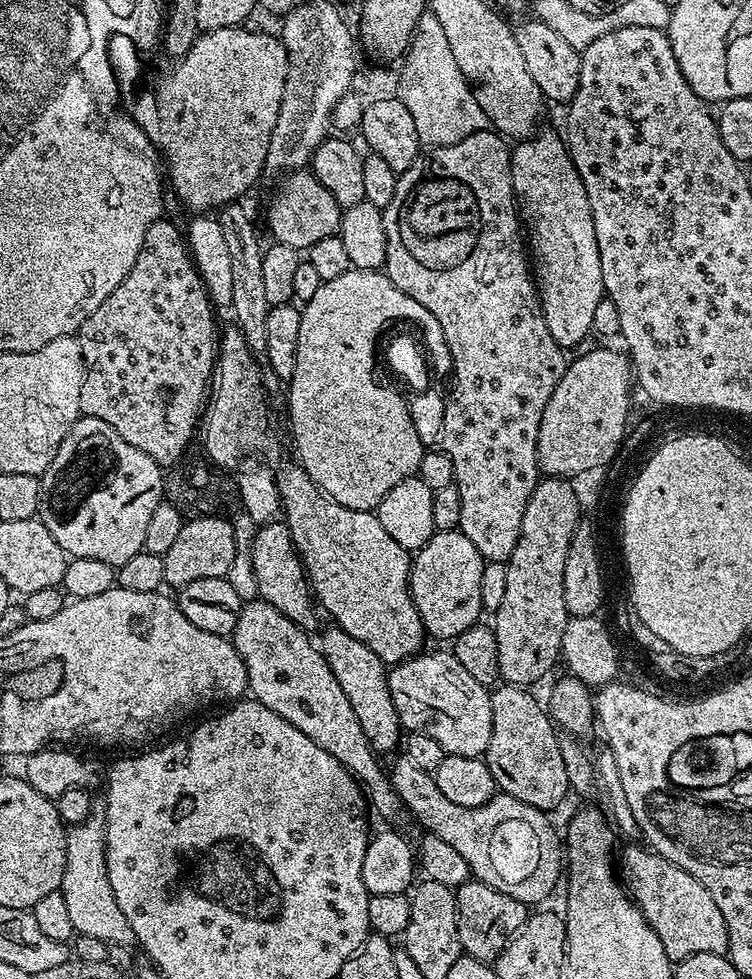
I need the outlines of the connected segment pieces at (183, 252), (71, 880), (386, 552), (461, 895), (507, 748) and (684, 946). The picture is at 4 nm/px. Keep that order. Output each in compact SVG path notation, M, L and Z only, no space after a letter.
M167 218L156 220L142 238L142 250L130 266L130 274L118 282L114 294L82 322L78 339L82 346L84 377L80 410L83 415L102 418L114 426L130 446L150 454L161 466L175 466L189 451L192 435L197 435L202 409L210 392L218 355L218 328L212 317L214 305L186 247L186 236Z
M92 822L73 824L66 831L66 874L62 874L59 892L66 898L66 907L70 913L70 923L76 934L90 934L90 938L102 938L108 944L133 943L130 922L110 890L110 878L106 870L104 854L104 832L96 829Z
M299 463L284 464L280 469L277 467L274 473L283 519L296 543L296 551L304 561L304 571L315 599L321 609L324 607L332 615L331 623L346 630L350 638L358 638L358 642L370 646L370 650L374 650L374 654L378 654L385 665L399 664L401 660L409 660L411 656L417 655L425 647L426 633L408 588L412 556L405 548L398 546L390 534L386 534L375 511L350 510L334 502L316 487Z
M469 878L465 884L454 889L456 894L456 917L458 918L458 942L463 955L483 960L495 961L503 952L509 938L516 933L530 915L529 905L518 902L494 886L486 886L481 880Z
M501 683L499 686L493 687L490 692L490 714L492 715L492 725L490 726L490 746L485 750L483 754L483 761L487 764L490 774L494 778L497 789L505 796L513 796L518 798L522 802L526 802L530 806L540 809L542 812L551 813L552 808L556 808L564 800L564 795L569 795L570 789L568 786L568 779L566 778L566 766L562 762L562 750L560 749L560 736L558 735L558 729L555 724L552 723L551 715L546 711L545 705L540 704L531 696L527 687L519 684L506 684Z
M636 842L627 845L622 876L628 895L638 910L642 910L654 934L658 934L658 942L662 942L662 950L666 950L668 959L679 962L699 952L727 956L726 918L722 918L722 910L718 910L714 898L710 898L710 890L706 890L694 874L686 874L682 866L674 866L674 862L662 858L651 848L639 846Z

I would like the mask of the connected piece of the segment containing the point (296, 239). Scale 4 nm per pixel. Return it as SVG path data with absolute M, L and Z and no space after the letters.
M311 171L289 172L279 184L276 197L268 204L268 228L272 231L271 239L275 243L307 250L314 246L314 242L322 242L322 238L339 233L342 215L340 204L334 202L334 194L330 194L330 190L326 190L326 186L322 186L322 182L318 182Z

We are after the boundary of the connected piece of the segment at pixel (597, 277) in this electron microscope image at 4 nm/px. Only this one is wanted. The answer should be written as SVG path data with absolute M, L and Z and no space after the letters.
M542 132L535 138L519 141L515 145L516 148L511 149L512 189L516 195L523 227L528 235L526 244L534 261L534 283L538 289L540 309L546 318L546 330L550 330L554 342L558 342L561 348L571 350L575 344L589 339L594 310L598 302L605 299L602 266L598 258L598 238L594 238L590 198L586 198L586 186L574 166L572 155L568 153L568 145L561 137L559 140L554 133Z

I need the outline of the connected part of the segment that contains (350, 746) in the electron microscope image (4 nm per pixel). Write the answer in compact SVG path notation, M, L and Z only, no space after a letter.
M255 598L241 607L230 639L246 666L248 692L255 700L262 702L262 706L270 706L274 714L282 714L290 726L298 726L306 738L318 742L322 750L338 758L360 781L371 811L396 826L406 816L402 798L398 798L385 765L384 768L380 765L381 757L369 746L350 701L313 637L290 622L282 610L274 610L265 600Z

